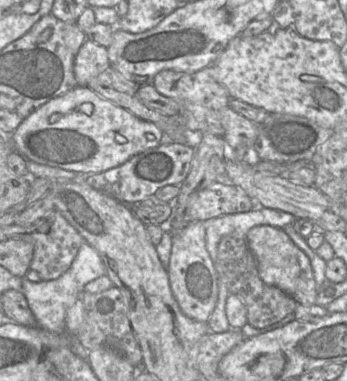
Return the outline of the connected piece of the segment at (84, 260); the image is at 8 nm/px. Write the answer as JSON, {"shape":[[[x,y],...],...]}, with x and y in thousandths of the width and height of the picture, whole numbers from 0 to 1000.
{"shape":[[[242,635],[228,651],[202,703],[170,730],[92,740],[63,727],[52,764],[72,777],[112,858],[170,882],[184,882],[205,898],[205,879],[193,871],[187,848],[193,814],[228,785],[251,743],[297,722],[305,722],[305,703],[288,669],[259,640]]]}

